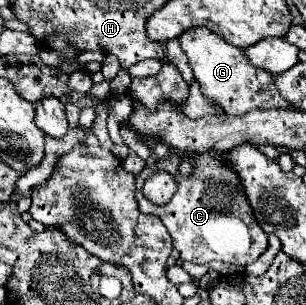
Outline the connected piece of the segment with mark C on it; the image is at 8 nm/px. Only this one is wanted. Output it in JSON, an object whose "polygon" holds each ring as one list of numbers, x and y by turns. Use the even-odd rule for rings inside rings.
{"polygon":[[172,153,166,161,156,161,152,167,144,167,136,175,138,209,142,213,158,215,162,219,162,223,168,227,174,239,174,249,182,255,182,261,200,265,222,261,242,267,254,263,266,251,268,237,262,231,262,227,254,221,254,213,250,209,250,203,246,201,246,193,242,193,242,183,238,181,238,175,232,173,234,169,230,169,230,165,222,161,222,157,198,155,198,173,194,173,194,177,182,177,182,173,178,173,180,163,182,155],[156,169,172,173,178,183,178,193,164,207,152,205,146,197,142,197,142,185,146,177,150,177]]}

